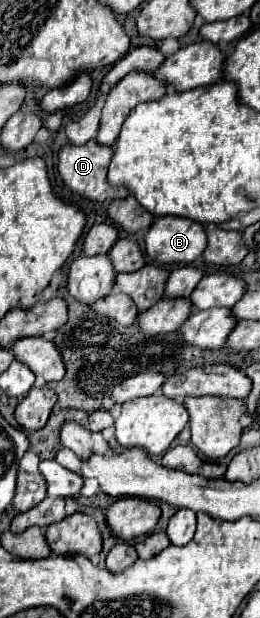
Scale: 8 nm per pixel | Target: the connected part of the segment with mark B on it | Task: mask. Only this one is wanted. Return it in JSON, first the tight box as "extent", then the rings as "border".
{"extent":[145,216,205,264],"border":[[[179,216],[155,218],[145,236],[145,254],[153,264],[193,264],[205,250],[205,228]]]}

